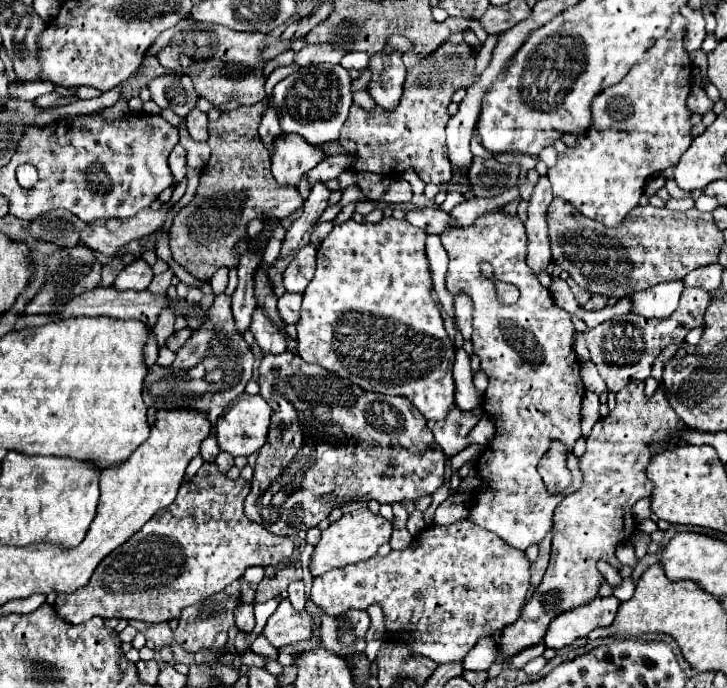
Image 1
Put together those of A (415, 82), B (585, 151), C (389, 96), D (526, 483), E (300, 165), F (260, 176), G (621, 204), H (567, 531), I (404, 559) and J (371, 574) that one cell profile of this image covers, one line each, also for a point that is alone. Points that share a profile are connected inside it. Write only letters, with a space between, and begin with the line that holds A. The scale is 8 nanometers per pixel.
A
B G
C
D
E
F
H
I J

